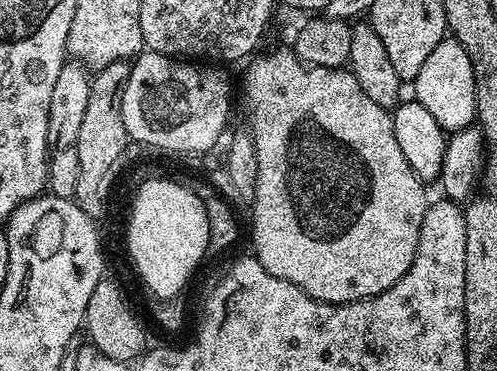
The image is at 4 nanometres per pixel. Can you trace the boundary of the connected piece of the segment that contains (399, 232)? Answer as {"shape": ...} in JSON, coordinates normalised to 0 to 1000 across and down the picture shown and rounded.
{"shape":[[[581,127],[535,140],[529,151],[513,148],[495,178],[495,208],[487,216],[487,259],[495,267],[495,302],[503,310],[499,350],[507,361],[519,418],[519,488],[507,558],[513,668],[509,677],[523,717],[531,717],[539,739],[571,760],[588,760],[588,771],[612,782],[612,792],[620,792],[642,819],[698,819],[738,809],[805,760],[821,717],[829,717],[829,695],[837,685],[845,598],[853,598],[861,531],[849,509],[855,507],[851,488],[841,482],[829,447],[821,447],[813,412],[805,407],[805,391],[797,385],[791,310],[757,275],[748,275],[748,264],[740,264],[740,253],[724,243],[724,221],[716,221],[716,210],[696,183],[646,183],[616,173]]]}

